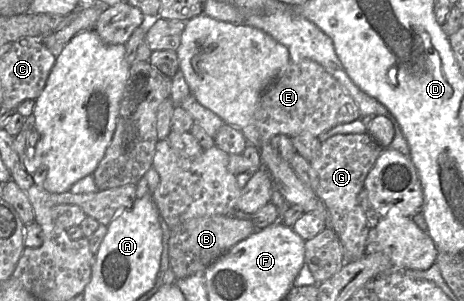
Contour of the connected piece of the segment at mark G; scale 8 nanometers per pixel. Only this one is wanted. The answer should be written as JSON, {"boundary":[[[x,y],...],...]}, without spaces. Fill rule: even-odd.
{"boundary":[[[369,133],[337,134],[323,141],[319,155],[309,161],[318,178],[314,192],[330,213],[331,228],[339,236],[343,247],[344,264],[355,261],[366,253],[370,228],[357,197],[382,150],[382,146]]]}

